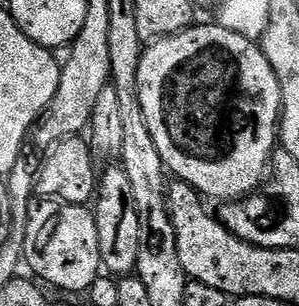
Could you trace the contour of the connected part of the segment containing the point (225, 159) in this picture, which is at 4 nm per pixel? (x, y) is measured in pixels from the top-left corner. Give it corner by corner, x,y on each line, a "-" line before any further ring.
218,23
199,24
192,24
191,28
183,29
180,33
161,37
157,41
150,42
144,48
141,55
141,67
137,67
137,95
141,95
141,111
145,111
145,123
149,127
149,135
153,135
153,143
157,143
157,151
161,151
164,166
178,180
193,186
204,198
216,197
219,203
230,203
252,196
264,184
271,168
271,157
275,154
277,138
281,133
281,118
283,116
281,83
277,79
269,59
254,40
245,38
244,35
235,34

